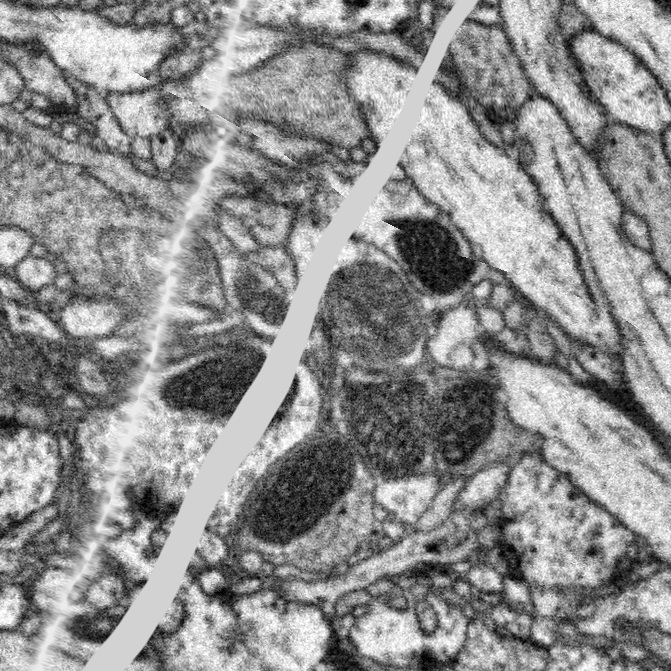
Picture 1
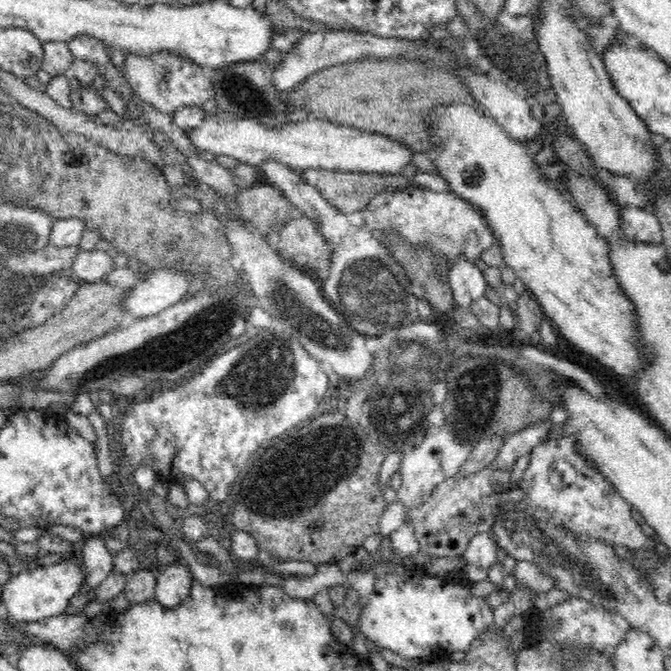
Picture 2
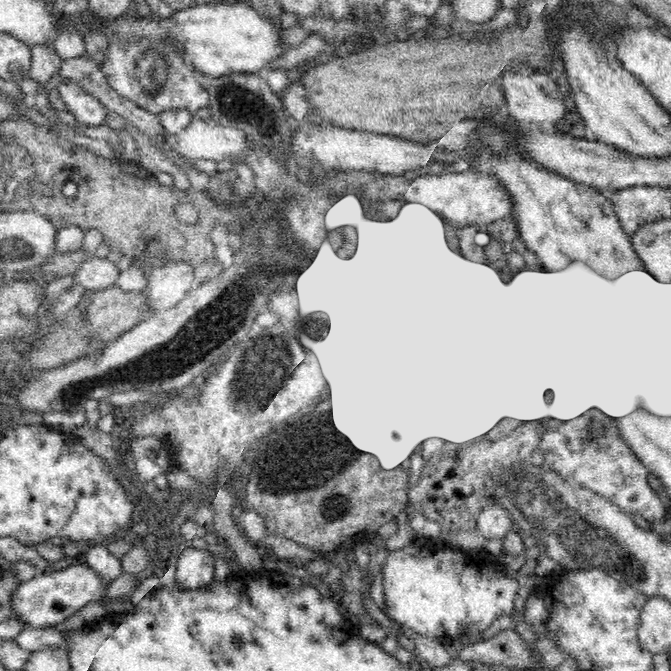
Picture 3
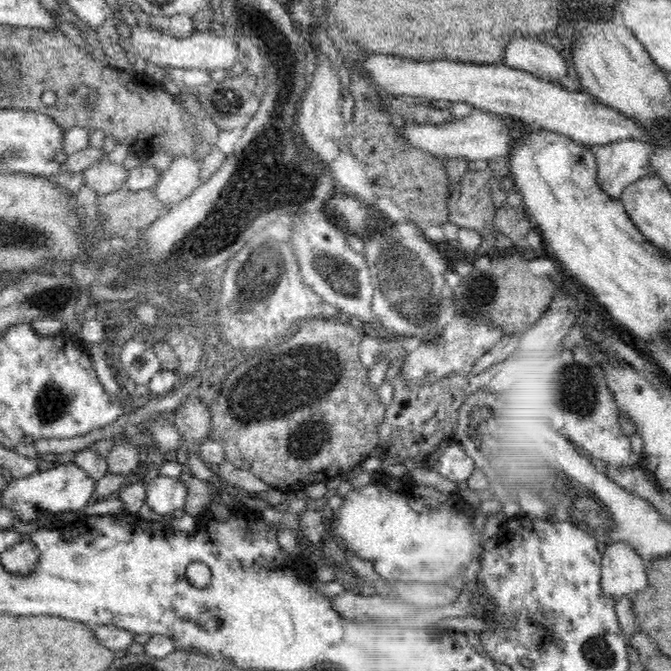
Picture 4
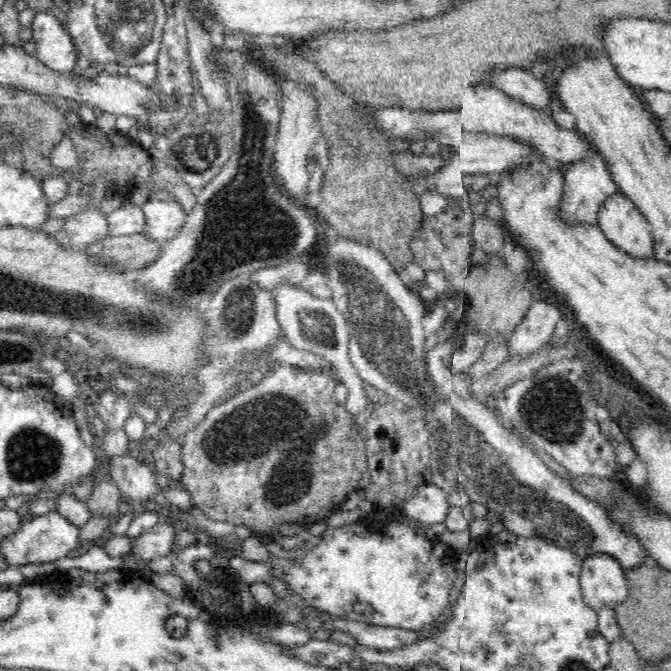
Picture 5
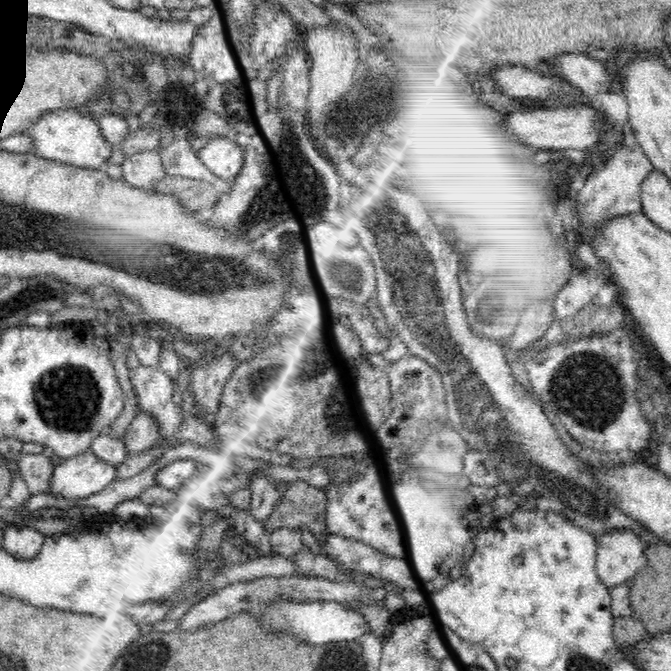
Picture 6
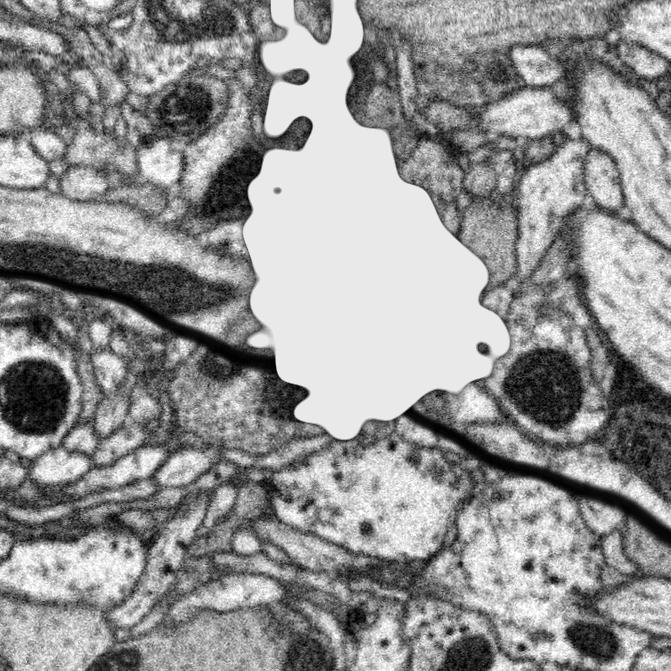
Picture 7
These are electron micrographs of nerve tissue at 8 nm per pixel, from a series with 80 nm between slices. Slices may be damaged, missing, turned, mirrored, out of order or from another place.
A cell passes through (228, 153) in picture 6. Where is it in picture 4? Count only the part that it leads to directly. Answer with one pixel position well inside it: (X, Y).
(181, 179)

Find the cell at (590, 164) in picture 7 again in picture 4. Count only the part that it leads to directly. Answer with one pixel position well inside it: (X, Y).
(653, 209)

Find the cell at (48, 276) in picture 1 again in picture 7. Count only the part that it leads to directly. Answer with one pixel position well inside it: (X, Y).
(86, 184)

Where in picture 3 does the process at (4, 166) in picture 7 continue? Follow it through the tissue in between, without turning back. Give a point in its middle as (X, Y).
(16, 241)

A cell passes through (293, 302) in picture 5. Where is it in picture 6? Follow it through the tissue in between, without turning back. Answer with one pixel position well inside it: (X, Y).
(348, 274)

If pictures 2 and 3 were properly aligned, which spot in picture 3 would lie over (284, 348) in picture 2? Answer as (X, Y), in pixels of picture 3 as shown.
(279, 352)

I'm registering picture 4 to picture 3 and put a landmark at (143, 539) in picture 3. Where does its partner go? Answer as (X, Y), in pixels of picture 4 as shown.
(124, 446)

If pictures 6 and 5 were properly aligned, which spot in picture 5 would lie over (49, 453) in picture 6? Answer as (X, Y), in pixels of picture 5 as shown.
(22, 511)

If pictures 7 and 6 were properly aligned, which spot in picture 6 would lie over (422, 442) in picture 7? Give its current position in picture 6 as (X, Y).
(442, 469)

